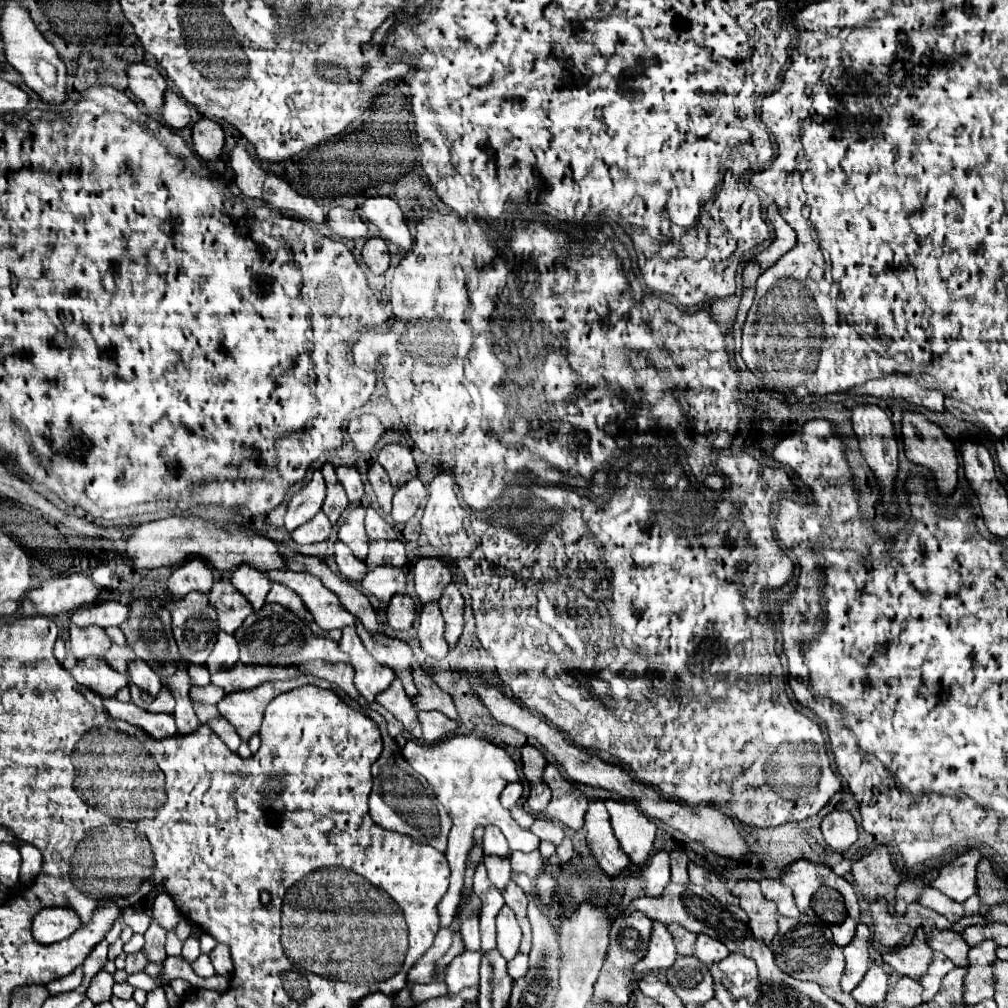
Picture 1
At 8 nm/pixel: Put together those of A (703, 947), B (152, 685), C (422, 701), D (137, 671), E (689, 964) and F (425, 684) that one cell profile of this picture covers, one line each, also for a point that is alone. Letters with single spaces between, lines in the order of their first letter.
A
B D
C F
E

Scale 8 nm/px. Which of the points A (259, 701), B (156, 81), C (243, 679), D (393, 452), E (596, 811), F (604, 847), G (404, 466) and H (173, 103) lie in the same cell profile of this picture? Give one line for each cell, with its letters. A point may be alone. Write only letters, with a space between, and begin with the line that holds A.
A
B
C
D G
E F
H

